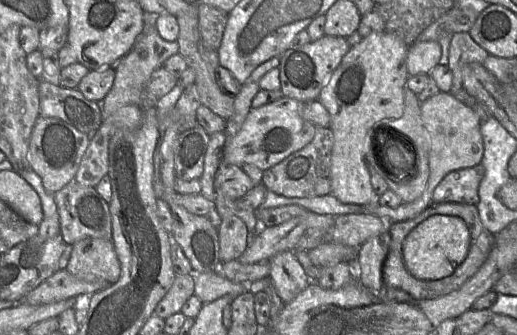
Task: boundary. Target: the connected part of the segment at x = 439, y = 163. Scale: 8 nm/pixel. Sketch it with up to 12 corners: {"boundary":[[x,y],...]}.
{"boundary":[[450,92],[421,103],[429,178],[386,220],[412,218],[433,202],[451,171],[481,163],[476,112]]}

